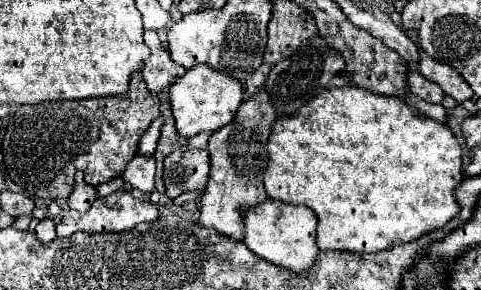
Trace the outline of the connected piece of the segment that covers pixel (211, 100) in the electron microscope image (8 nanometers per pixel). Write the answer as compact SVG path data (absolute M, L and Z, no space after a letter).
M192 67L180 79L176 79L168 87L168 101L174 115L176 131L180 137L194 137L198 133L214 133L226 123L230 123L244 101L242 85L228 75L218 75L218 71L210 71L210 67Z

